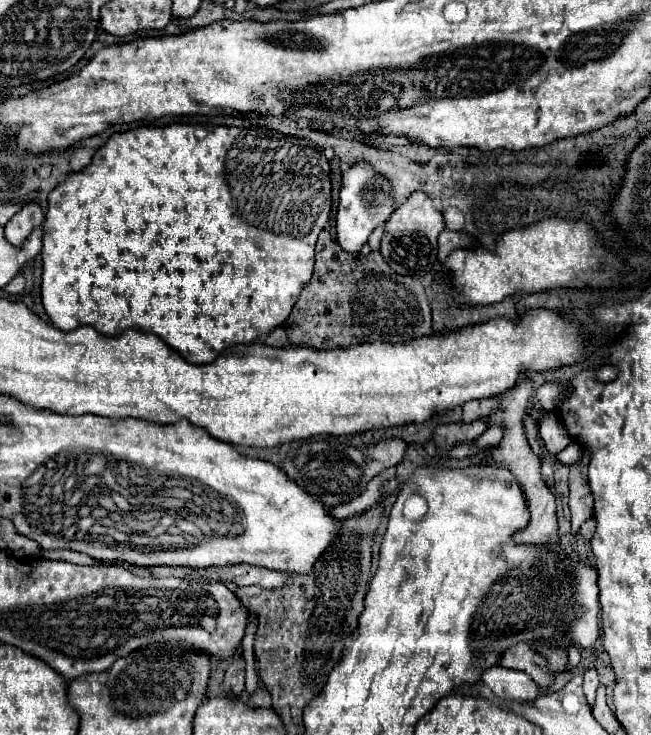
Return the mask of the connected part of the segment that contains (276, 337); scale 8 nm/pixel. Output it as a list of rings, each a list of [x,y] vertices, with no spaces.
[[[276,328],[276,330],[272,330],[272,332],[266,336],[264,344],[274,346],[274,348],[284,348],[284,346],[288,346],[288,336],[286,336],[284,328]]]

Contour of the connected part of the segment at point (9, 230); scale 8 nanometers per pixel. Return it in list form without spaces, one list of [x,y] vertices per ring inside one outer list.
[[[28,202],[4,226],[4,236],[14,246],[20,246],[32,234],[32,230],[38,228],[42,222],[44,222],[44,212],[42,212],[40,204]]]

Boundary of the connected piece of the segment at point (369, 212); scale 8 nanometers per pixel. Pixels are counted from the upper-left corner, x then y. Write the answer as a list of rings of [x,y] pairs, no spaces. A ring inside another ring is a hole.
[[[360,162],[354,164],[350,170],[342,174],[342,188],[340,188],[340,204],[336,212],[336,238],[344,252],[360,252],[362,244],[366,244],[370,232],[388,220],[394,212],[392,198],[390,198],[390,184],[386,178],[376,174],[368,164]]]

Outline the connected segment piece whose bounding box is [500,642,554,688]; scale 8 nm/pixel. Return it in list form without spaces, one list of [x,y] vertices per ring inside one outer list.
[[[524,642],[516,644],[514,648],[506,650],[500,656],[500,666],[504,668],[514,668],[514,670],[522,670],[526,672],[536,684],[540,684],[542,688],[548,688],[552,684],[552,676],[548,674],[548,666],[546,660],[536,654],[530,646],[526,646]]]

